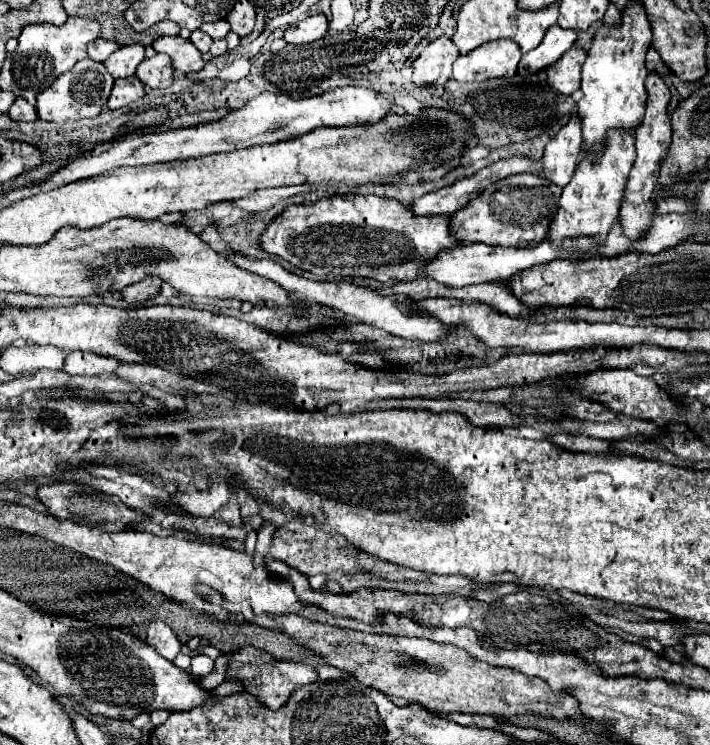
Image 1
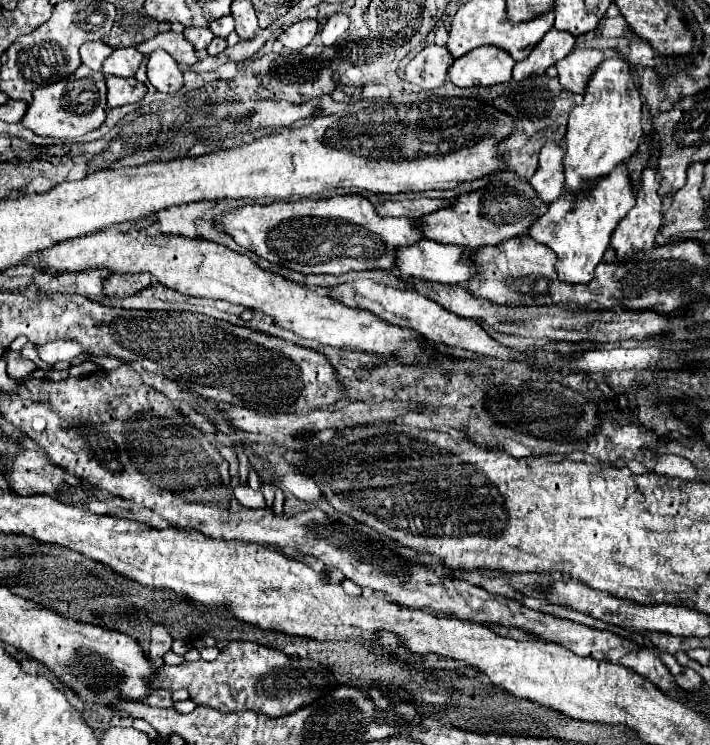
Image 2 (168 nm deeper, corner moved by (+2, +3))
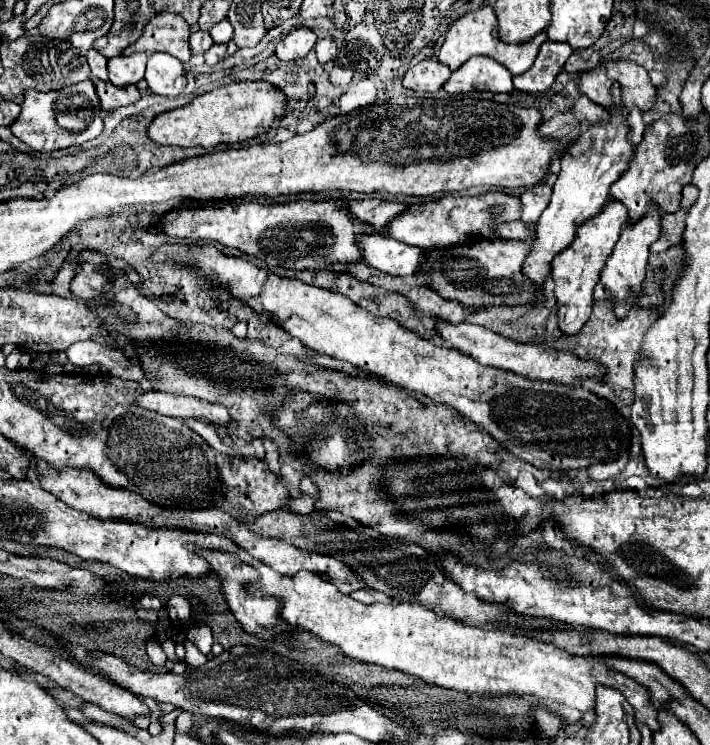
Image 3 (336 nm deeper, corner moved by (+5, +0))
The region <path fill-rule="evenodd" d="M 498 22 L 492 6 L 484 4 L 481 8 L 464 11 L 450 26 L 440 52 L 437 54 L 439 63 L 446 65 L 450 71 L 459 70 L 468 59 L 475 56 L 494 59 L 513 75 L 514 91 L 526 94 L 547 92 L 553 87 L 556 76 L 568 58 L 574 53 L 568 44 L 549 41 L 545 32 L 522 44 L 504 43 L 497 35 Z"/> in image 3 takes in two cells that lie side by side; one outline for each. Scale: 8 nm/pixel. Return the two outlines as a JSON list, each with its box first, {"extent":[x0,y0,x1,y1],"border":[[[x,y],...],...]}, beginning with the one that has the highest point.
[{"extent":[437,4,548,76],"border":[[[484,4],[481,8],[464,11],[463,16],[453,22],[446,34],[446,39],[437,54],[439,63],[443,63],[454,72],[467,63],[468,59],[483,56],[494,59],[513,76],[523,75],[534,64],[540,47],[548,40],[547,34],[540,33],[526,43],[509,44],[499,39],[497,28],[497,17],[492,6]]]},{"extent":[513,40,574,94],"border":[[[547,40],[540,47],[532,67],[523,75],[513,76],[514,91],[526,94],[547,92],[572,53],[574,50],[568,44]]]}]

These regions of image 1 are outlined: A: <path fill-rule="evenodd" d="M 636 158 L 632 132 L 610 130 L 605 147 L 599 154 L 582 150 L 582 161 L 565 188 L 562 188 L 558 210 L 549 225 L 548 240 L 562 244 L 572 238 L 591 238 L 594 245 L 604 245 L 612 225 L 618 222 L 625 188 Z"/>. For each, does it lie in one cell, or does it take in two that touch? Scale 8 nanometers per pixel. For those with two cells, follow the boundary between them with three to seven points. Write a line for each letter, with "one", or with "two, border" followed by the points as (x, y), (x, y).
A: one

